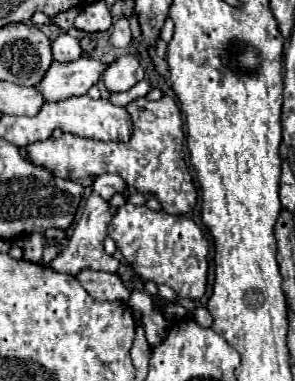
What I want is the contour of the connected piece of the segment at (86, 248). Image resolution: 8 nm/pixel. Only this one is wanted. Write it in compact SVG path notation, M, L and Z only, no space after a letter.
M90 194L86 200L86 208L84 214L80 218L80 222L74 228L74 234L66 246L64 252L60 252L52 264L48 264L50 268L54 268L56 272L66 272L76 276L82 268L92 268L92 270L104 270L104 272L114 272L112 270L112 258L106 254L104 250L104 238L108 234L108 224L112 220L110 214L110 204L106 200L102 200L98 194Z

